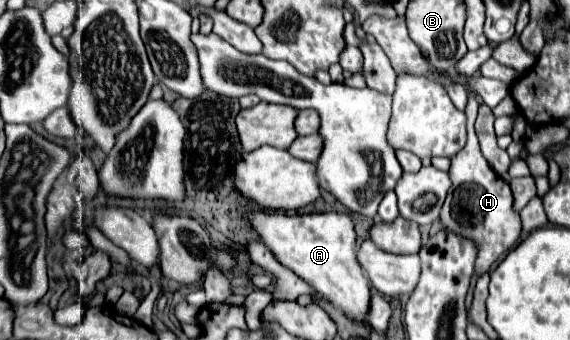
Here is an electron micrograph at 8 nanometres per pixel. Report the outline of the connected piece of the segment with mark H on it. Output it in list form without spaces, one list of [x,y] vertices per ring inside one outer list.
[[[468,92],[468,104],[466,104],[468,140],[466,140],[466,146],[456,156],[452,156],[452,166],[450,166],[452,188],[442,206],[440,220],[446,230],[452,230],[460,236],[466,236],[478,242],[480,250],[476,260],[476,274],[480,276],[488,272],[490,266],[520,240],[522,230],[520,230],[520,216],[518,212],[512,210],[510,186],[490,168],[490,164],[482,156],[478,136],[474,132],[476,114],[478,114],[478,98],[474,92]]]

